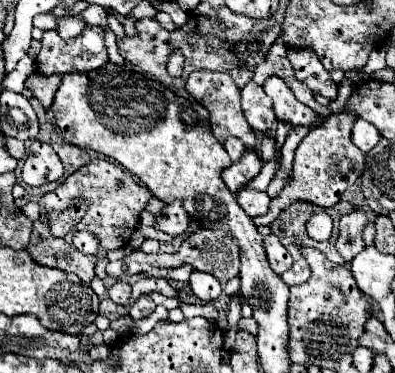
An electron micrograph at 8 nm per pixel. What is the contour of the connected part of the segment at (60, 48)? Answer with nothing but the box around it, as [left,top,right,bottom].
[36,27,108,75]

